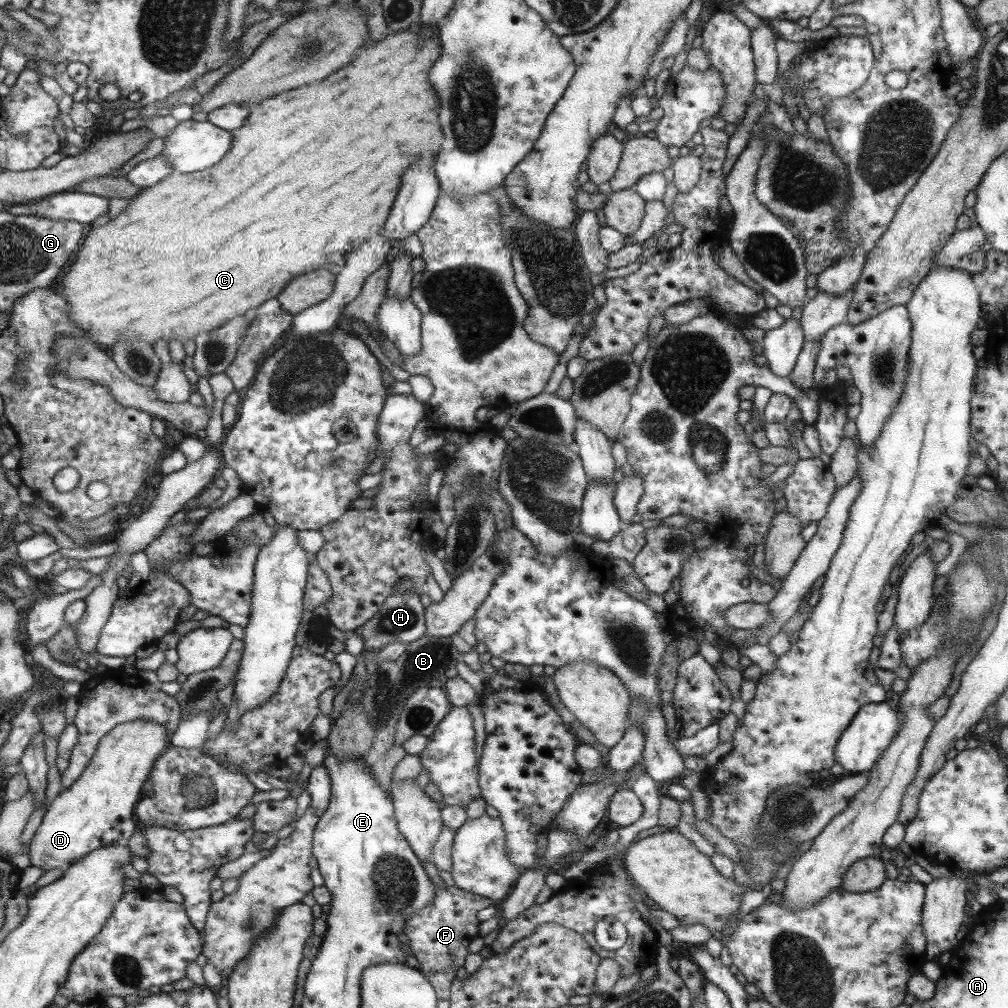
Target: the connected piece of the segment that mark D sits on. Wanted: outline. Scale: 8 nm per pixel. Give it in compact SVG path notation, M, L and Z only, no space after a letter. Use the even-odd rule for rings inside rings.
M135 721L116 726L103 738L97 755L71 788L62 792L50 804L41 825L28 846L30 864L44 872L65 869L71 860L113 842L126 843L137 829L133 808L139 792L157 759L170 744L167 729L151 721Z

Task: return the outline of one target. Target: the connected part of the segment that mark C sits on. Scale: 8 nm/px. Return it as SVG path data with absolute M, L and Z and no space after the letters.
M435 24L432 35L426 39L419 38L420 26L415 25L402 31L385 35L380 41L365 44L361 50L355 52L355 60L351 60L347 66L335 70L329 74L329 78L321 82L311 82L307 86L299 86L295 90L285 91L275 96L249 104L250 115L247 122L233 130L229 152L213 167L192 173L180 173L171 171L161 182L139 190L131 200L127 202L127 209L115 220L107 220L102 227L93 228L86 236L83 246L80 248L79 260L75 266L71 266L71 272L61 279L58 286L59 294L68 302L68 315L81 326L81 332L85 339L102 345L103 348L113 347L117 338L127 340L145 340L149 345L155 340L193 340L199 332L207 332L213 328L219 328L226 324L234 316L242 316L245 310L259 306L261 302L275 299L283 286L299 274L307 274L320 269L327 270L333 275L343 271L345 257L361 248L371 236L381 230L383 224L389 218L393 196L397 194L397 188L401 184L401 174L415 164L417 160L427 160L427 164L433 166L435 152L439 152L443 144L443 134L437 122L439 114L439 100L435 96L435 90L431 88L427 76L429 68L439 58L442 45L439 42L439 24Z

